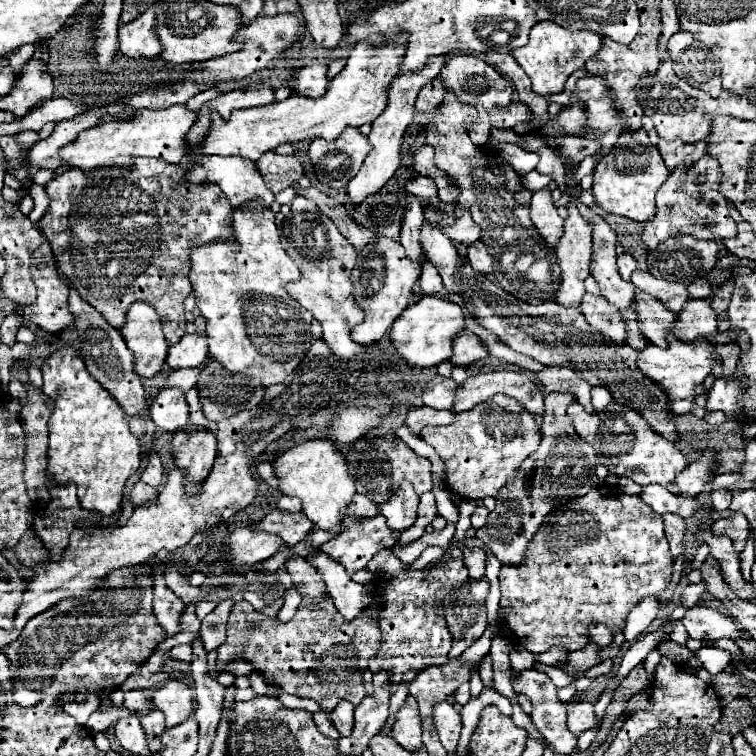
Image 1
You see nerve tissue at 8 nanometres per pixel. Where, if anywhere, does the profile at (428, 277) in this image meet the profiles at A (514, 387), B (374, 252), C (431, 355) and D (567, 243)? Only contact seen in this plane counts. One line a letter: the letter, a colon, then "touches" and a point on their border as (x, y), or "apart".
A: apart
B: touches (419, 273)
C: touches (431, 294)
D: apart

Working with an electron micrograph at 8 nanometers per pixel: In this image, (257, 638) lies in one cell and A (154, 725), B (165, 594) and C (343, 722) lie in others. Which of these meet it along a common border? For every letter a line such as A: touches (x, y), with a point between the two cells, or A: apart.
A: apart
B: apart
C: touches (342, 700)

